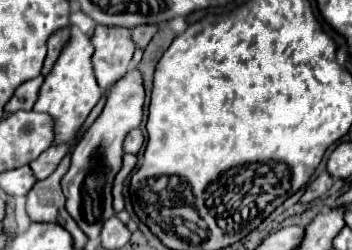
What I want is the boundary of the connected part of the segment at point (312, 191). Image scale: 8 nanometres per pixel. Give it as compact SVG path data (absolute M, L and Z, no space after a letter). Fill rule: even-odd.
M322 172L316 180L312 180L312 182L308 184L308 188L306 188L304 196L300 198L300 202L302 202L302 204L310 204L310 202L318 200L320 196L324 196L324 194L330 190L332 184L334 184L334 182L332 182L330 174L328 174L328 172Z

